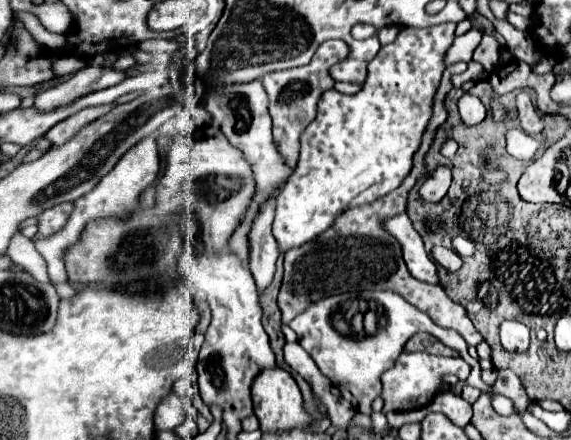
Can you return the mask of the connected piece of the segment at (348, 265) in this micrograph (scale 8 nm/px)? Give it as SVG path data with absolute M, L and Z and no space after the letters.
M455 63L443 71L439 91L435 93L431 123L427 125L421 146L413 155L413 167L411 167L409 175L403 179L403 183L393 192L374 202L373 205L347 209L343 215L339 215L335 219L335 223L327 231L323 231L323 235L315 237L309 243L293 247L291 251L285 253L285 275L283 275L283 285L281 285L279 301L277 301L279 309L283 313L283 323L289 323L293 317L303 313L307 305L311 305L323 297L329 297L329 295L347 293L347 291L363 291L363 289L389 289L389 291L399 293L401 297L405 297L417 309L425 311L441 327L459 331L468 345L476 347L479 360L490 358L491 348L483 341L479 331L473 327L471 319L467 317L467 311L459 303L451 301L441 285L425 283L425 281L411 277L403 263L399 243L381 229L383 219L406 212L408 193L416 184L417 179L423 175L423 169L425 169L424 163L422 163L425 159L423 154L430 149L431 141L435 138L435 131L440 128L441 123L446 121L448 116L446 109L443 109L443 99L451 91L449 77L453 73L463 73L465 69L467 69L467 63Z

